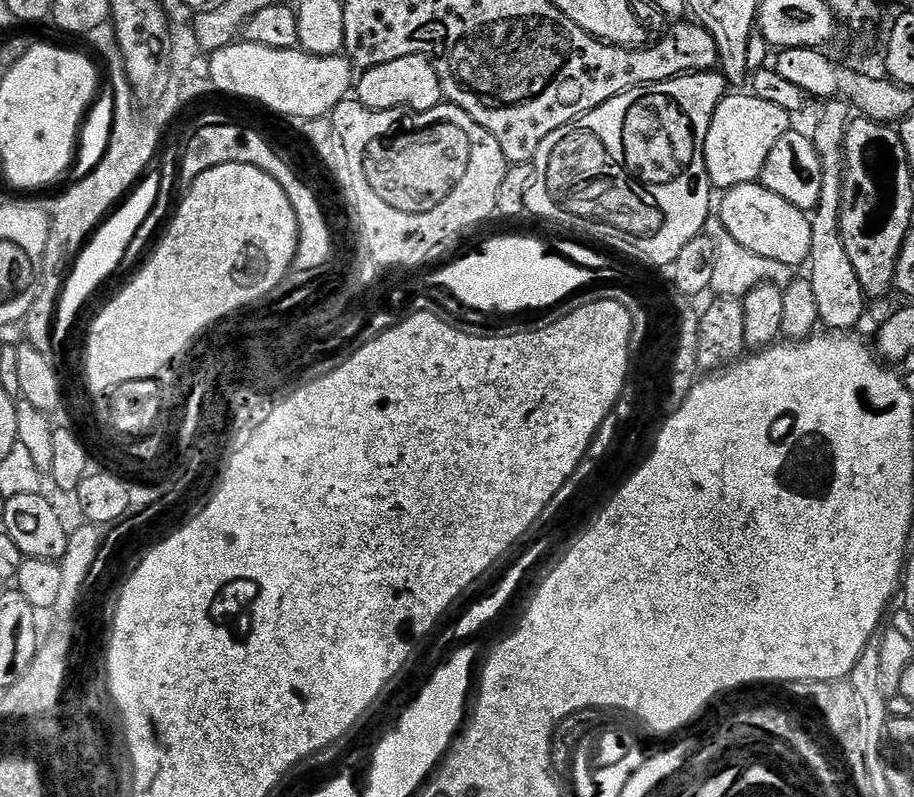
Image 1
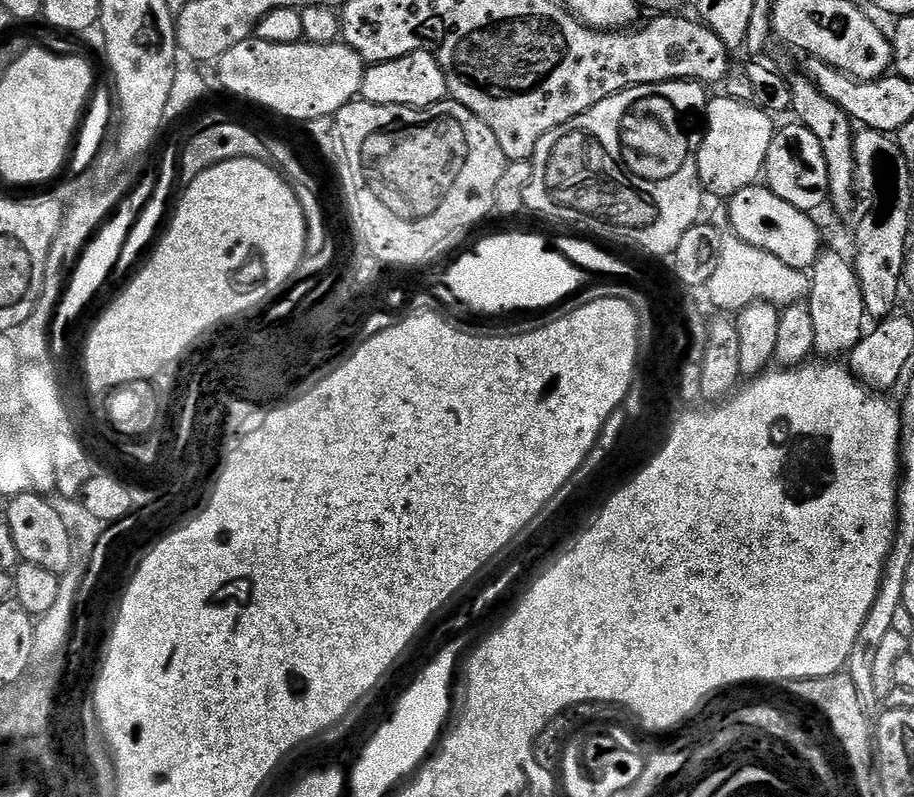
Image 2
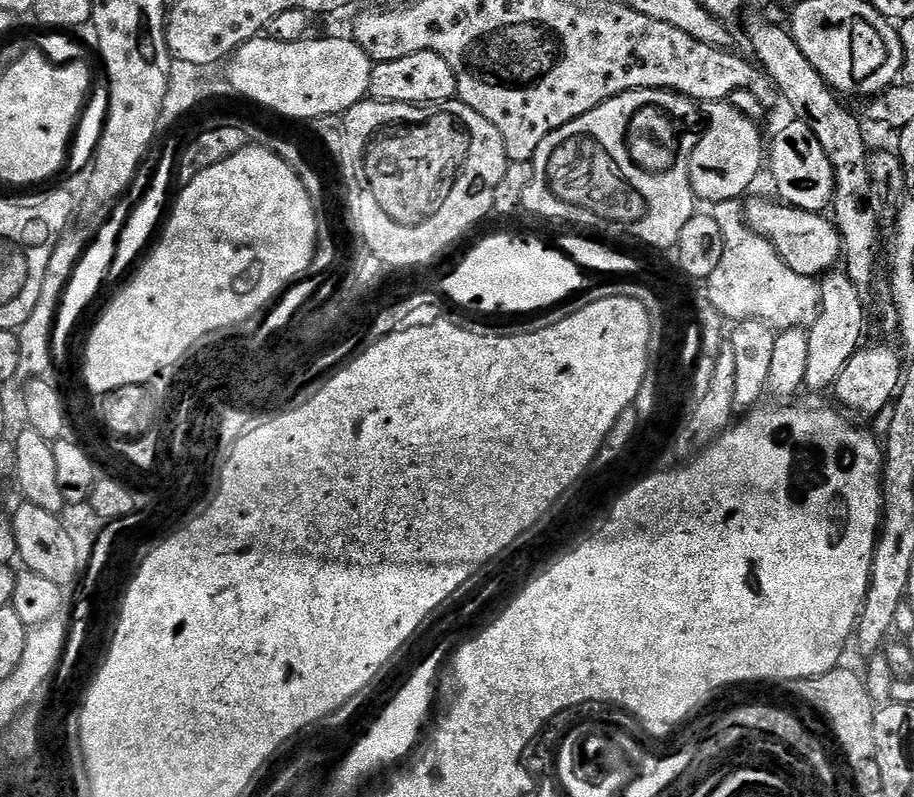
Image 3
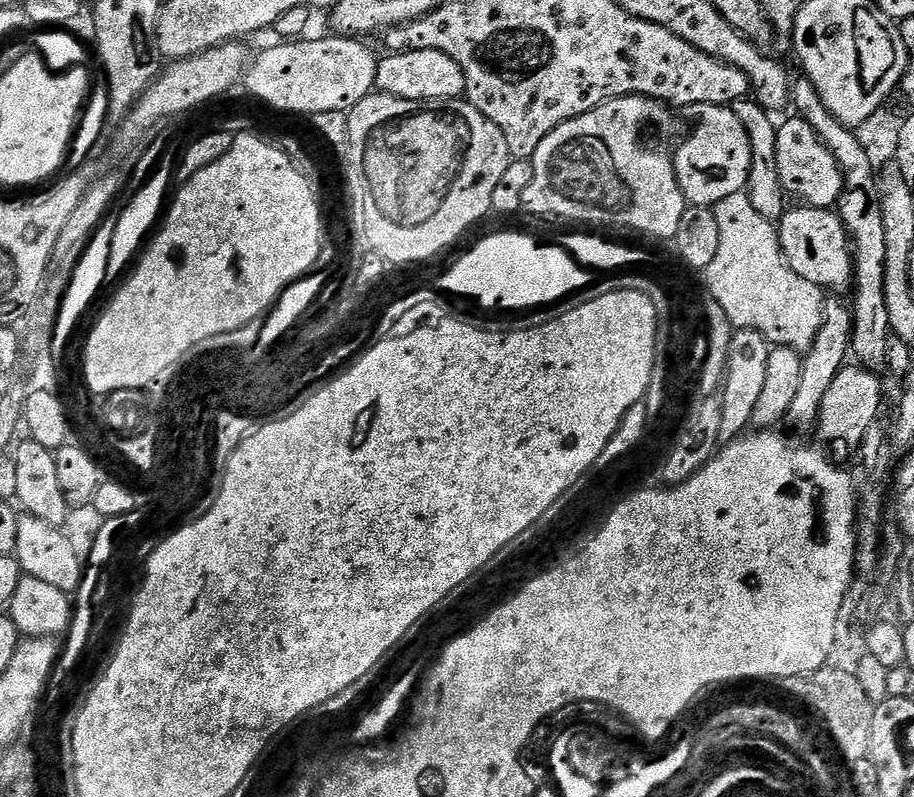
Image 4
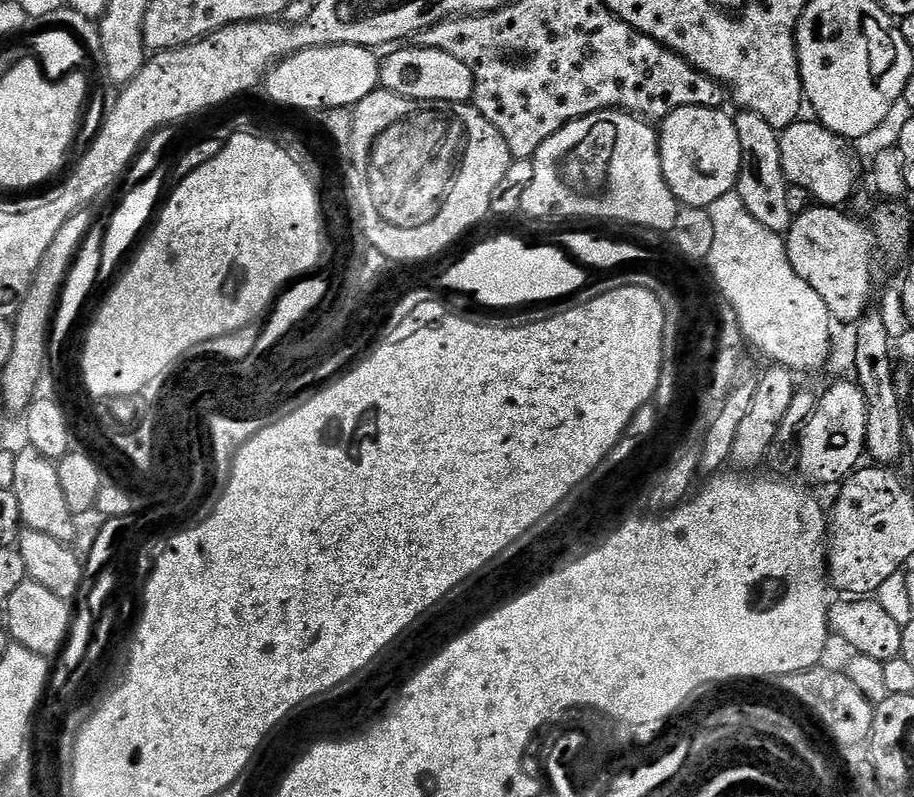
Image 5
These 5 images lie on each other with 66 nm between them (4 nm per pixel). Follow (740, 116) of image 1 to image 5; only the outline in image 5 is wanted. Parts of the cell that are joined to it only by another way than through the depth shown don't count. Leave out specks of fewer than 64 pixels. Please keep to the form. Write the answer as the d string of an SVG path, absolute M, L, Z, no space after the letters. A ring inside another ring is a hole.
M686 106L674 110L669 116L664 117L658 128L660 137L660 161L662 162L662 174L666 178L666 182L670 186L672 193L676 195L677 201L685 208L708 208L714 202L718 202L718 198L722 198L722 194L733 191L735 189L738 178L740 177L740 163L742 162L742 146L738 142L738 130L736 129L736 121L731 115L727 116L727 111L718 108L699 108L698 106Z

